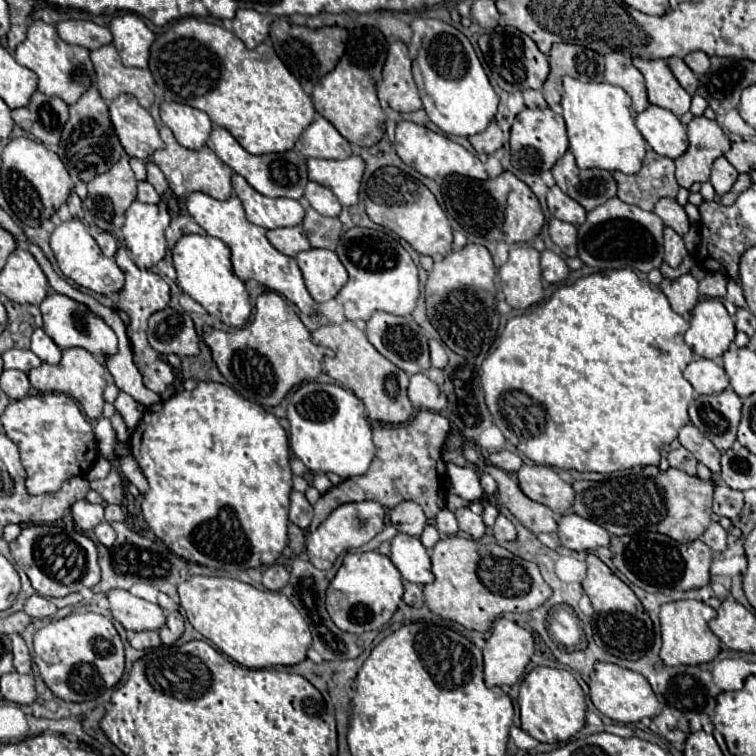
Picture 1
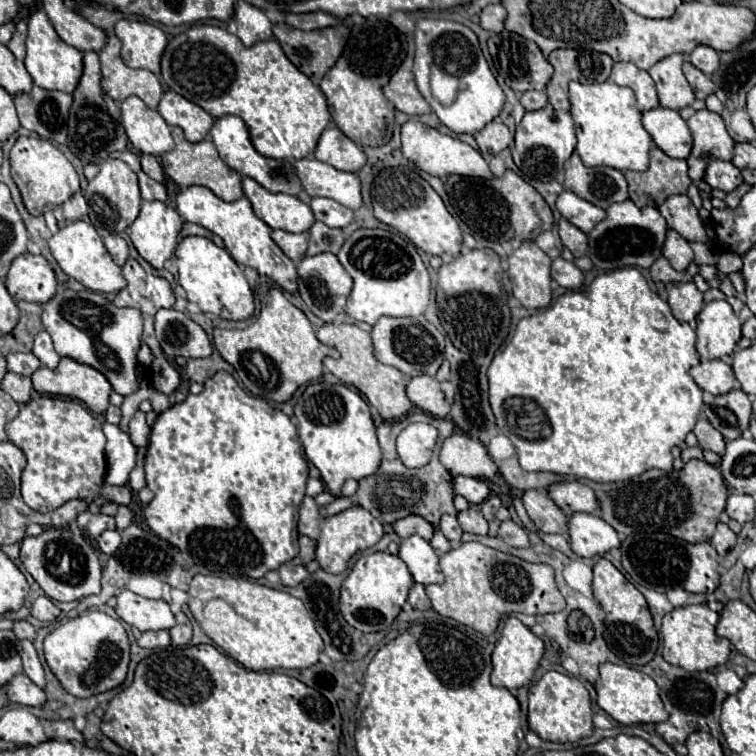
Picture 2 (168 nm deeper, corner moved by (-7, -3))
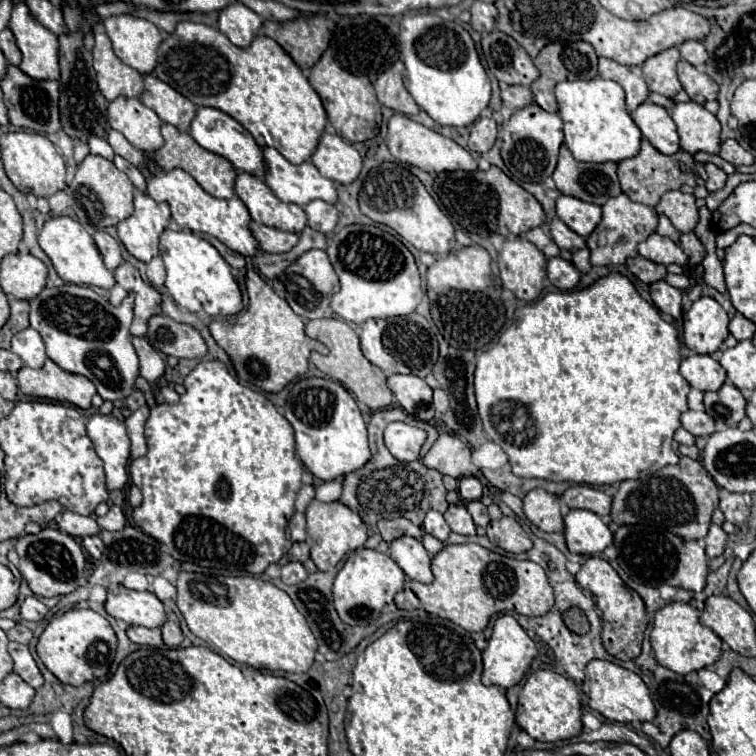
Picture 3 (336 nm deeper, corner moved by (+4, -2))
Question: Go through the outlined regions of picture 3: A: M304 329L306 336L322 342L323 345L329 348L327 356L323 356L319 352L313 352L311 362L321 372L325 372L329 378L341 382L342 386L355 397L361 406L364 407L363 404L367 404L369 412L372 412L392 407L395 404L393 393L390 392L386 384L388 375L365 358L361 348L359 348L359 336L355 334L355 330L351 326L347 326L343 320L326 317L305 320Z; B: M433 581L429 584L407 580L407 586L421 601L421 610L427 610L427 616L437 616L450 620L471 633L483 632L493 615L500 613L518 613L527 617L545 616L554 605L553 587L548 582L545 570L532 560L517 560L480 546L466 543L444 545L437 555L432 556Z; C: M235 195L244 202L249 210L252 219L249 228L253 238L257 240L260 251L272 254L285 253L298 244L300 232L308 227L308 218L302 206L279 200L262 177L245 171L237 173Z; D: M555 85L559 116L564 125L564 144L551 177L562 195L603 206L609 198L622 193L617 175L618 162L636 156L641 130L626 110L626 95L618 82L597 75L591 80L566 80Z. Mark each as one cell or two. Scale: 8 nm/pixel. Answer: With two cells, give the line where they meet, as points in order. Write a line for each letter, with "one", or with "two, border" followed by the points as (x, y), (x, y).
A: one
B: one
C: two, border (252, 221), (277, 227), (284, 231), (292, 231), (299, 235)
D: two, border (564, 142), (572, 155), (578, 160), (594, 162), (615, 161), (617, 163)

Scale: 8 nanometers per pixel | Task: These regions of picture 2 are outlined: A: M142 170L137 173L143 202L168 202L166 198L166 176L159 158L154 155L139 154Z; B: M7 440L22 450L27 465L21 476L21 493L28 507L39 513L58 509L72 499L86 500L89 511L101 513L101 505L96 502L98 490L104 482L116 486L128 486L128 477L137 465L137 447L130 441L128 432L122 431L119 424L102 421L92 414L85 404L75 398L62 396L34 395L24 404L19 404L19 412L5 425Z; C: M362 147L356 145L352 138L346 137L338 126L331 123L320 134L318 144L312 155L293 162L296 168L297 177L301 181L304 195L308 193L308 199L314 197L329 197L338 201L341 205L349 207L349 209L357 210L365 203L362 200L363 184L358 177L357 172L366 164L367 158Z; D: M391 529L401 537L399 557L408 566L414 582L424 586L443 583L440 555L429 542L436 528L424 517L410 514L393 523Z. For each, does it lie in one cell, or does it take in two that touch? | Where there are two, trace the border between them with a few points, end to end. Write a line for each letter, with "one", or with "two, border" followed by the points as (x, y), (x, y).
A: two, border (140, 170), (143, 170), (158, 182), (165, 183)
B: two, border (103, 421), (102, 432), (106, 440), (104, 446), (104, 460), (106, 462), (105, 481)
C: two, border (311, 155), (336, 168), (356, 173)
D: two, border (401, 540), (417, 533), (428, 541)

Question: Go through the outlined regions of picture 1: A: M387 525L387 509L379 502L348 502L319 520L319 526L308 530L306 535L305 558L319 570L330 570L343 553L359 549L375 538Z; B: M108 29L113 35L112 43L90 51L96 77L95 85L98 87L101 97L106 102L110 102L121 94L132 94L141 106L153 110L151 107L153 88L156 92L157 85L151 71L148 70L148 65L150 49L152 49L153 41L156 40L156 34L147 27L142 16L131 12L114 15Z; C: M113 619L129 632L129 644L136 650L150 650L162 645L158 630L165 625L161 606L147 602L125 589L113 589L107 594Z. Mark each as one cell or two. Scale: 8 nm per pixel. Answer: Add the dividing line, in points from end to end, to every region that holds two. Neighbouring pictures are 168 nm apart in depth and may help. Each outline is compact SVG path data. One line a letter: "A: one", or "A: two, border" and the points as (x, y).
A: one
B: two, border (112, 42), (120, 60), (126, 66), (147, 69)
C: two, border (157, 631), (150, 629), (132, 630), (129, 632)

